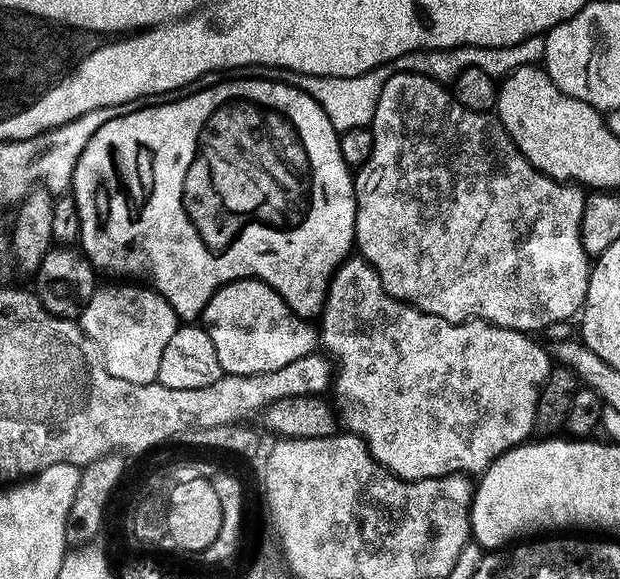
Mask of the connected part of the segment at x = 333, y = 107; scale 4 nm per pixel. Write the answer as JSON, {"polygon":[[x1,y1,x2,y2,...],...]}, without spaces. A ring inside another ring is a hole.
{"polygon":[[529,36,512,46,500,46,499,48,428,48,417,52,409,52,400,58,382,64,378,68,368,70,364,74,356,74,348,78,332,78,331,76,313,76,312,74,300,74,287,68,270,68,266,64,249,64,248,66,236,66,235,68,223,68,220,72,200,74,185,87,187,93,198,92,201,88,210,88,213,84,222,84,226,80,275,80,281,84,291,84,298,88,308,98,312,98,328,114,328,122,341,134,344,130,364,128,374,121,376,114,376,102,380,98,380,90,384,90,384,82,392,78,396,72,415,72,421,76,427,76,429,80,437,80,439,84,449,85,464,70,479,68,484,74,495,78,504,78,509,72,522,68,525,64,537,65,545,57,546,42,542,36]]}

